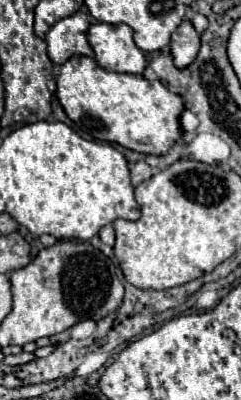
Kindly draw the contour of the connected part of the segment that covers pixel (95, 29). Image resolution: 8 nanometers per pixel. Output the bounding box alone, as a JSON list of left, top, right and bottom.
[89,23,147,75]

